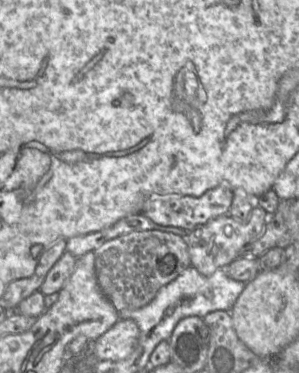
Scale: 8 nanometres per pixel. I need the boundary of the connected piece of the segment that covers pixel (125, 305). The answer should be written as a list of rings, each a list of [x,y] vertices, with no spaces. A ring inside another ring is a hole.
[[[161,230],[136,231],[119,236],[105,242],[94,253],[99,287],[118,312],[146,306],[163,286],[191,266],[184,239]]]

